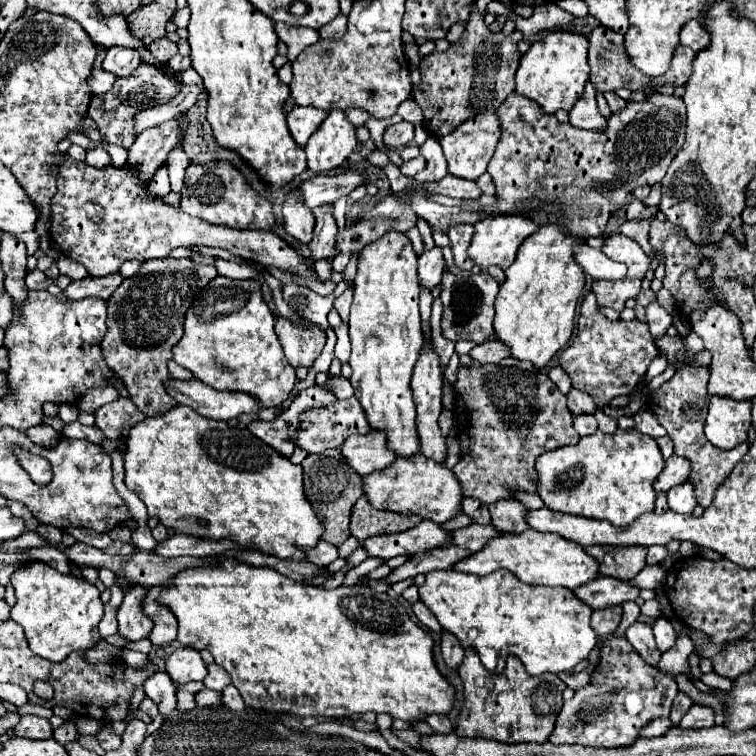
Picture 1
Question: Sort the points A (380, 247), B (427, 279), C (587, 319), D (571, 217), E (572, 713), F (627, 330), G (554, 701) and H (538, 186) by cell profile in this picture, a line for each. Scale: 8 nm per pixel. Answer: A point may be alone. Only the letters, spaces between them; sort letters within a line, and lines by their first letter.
A
B
C F
D H
E
G

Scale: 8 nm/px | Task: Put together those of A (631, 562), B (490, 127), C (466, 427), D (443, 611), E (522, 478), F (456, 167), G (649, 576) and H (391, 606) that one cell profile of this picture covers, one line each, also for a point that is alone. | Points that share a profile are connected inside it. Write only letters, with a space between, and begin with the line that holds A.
A
B F
C E
D
G
H

